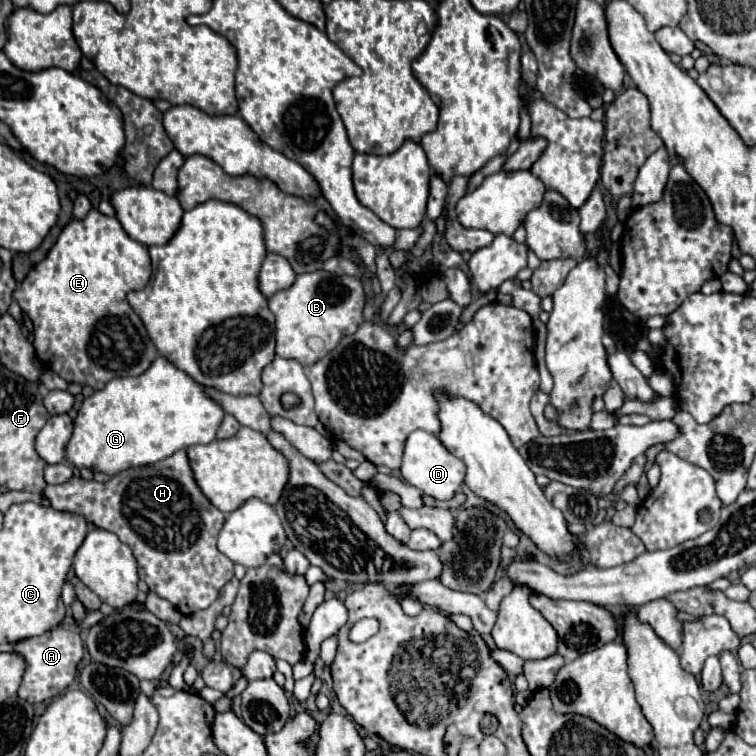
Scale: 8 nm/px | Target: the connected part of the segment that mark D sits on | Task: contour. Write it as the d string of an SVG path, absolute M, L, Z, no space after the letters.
M416 430L408 436L400 470L408 484L420 488L424 494L436 500L450 500L456 494L456 490L460 488L460 484L464 482L464 474L466 474L464 462L456 458L454 454L450 454L446 446L438 440L438 436L424 432L424 430Z

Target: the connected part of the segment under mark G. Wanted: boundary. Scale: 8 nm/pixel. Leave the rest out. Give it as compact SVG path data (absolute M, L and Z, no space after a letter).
M158 356L144 374L136 378L110 380L102 390L94 392L82 402L82 408L78 410L78 416L74 420L72 438L66 446L66 458L76 468L90 468L94 472L114 476L134 466L146 466L164 460L176 450L212 442L216 438L224 414L224 408L204 392L202 384L198 384L186 372L178 370L164 356Z

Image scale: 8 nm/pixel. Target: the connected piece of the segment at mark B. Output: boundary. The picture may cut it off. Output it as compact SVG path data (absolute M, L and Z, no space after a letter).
M320 270L300 274L290 288L268 298L268 304L276 316L276 354L282 358L294 358L306 366L332 352L344 334L348 336L358 330L364 322L366 294L360 278Z

